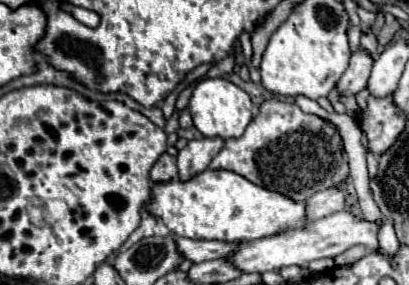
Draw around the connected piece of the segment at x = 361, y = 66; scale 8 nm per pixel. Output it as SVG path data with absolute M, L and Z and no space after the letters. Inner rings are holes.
M358 51L350 57L350 65L348 69L342 73L342 77L336 83L336 91L338 91L338 99L344 103L346 113L350 117L356 117L360 113L360 107L356 103L356 93L360 93L366 87L366 81L370 77L370 69L372 69L372 59L368 57L366 51Z

